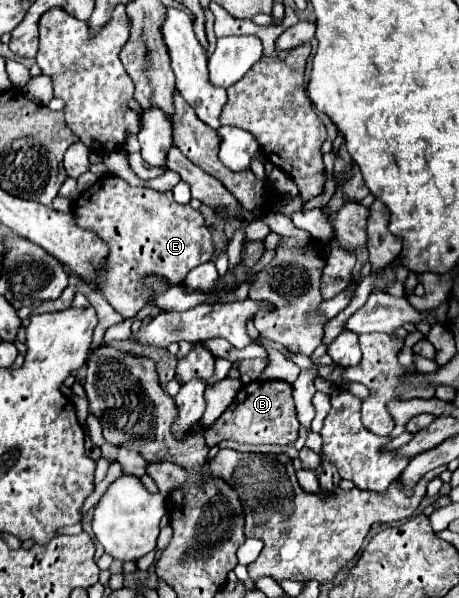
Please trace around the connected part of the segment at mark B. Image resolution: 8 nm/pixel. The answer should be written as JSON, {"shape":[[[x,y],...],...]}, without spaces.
{"shape":[[[261,381],[243,385],[237,393],[237,399],[227,407],[227,411],[203,431],[207,445],[213,447],[223,439],[255,445],[291,445],[299,437],[299,421],[293,403],[293,389],[285,381]]]}

